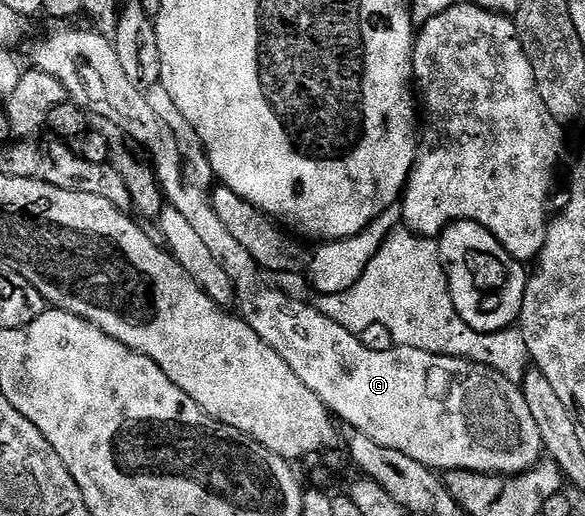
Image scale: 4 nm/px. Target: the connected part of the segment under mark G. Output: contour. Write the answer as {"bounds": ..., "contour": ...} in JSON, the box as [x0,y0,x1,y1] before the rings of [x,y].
{"bounds":[30,28,545,476],"contour":[[[75,28],[69,29],[68,32],[55,32],[52,36],[47,36],[44,40],[39,40],[32,46],[31,60],[30,63],[34,65],[34,67],[57,78],[57,80],[65,86],[66,90],[68,90],[70,99],[78,104],[80,108],[86,110],[92,117],[100,116],[100,121],[117,126],[121,129],[124,137],[126,137],[128,141],[136,140],[141,147],[148,148],[148,150],[155,155],[153,171],[159,181],[159,186],[164,197],[169,201],[170,207],[175,208],[181,214],[185,214],[185,218],[189,218],[189,222],[193,225],[193,230],[204,240],[205,246],[212,252],[213,258],[217,258],[217,262],[221,262],[225,274],[229,274],[229,278],[235,287],[235,300],[237,301],[237,305],[239,304],[239,309],[237,309],[238,315],[273,351],[281,354],[281,358],[285,358],[285,362],[291,367],[293,374],[297,374],[297,378],[301,378],[301,382],[305,382],[305,386],[309,386],[309,390],[313,390],[342,423],[344,420],[345,423],[352,424],[350,427],[354,429],[354,431],[373,438],[373,442],[377,442],[381,446],[389,446],[389,450],[401,450],[401,454],[409,454],[409,458],[421,462],[425,467],[432,470],[440,470],[439,468],[443,468],[442,470],[446,470],[447,472],[452,472],[453,470],[469,470],[470,472],[484,472],[485,474],[493,474],[494,476],[516,476],[517,474],[527,472],[529,469],[534,468],[536,464],[544,459],[545,453],[543,443],[541,442],[541,430],[537,430],[537,421],[533,419],[533,413],[529,411],[529,402],[525,402],[523,389],[518,383],[513,382],[509,378],[505,378],[501,374],[497,374],[497,370],[493,370],[489,366],[474,364],[471,360],[462,360],[456,356],[429,354],[425,350],[404,348],[402,346],[396,346],[384,353],[369,350],[362,344],[360,337],[356,335],[356,333],[337,326],[337,322],[333,322],[328,316],[321,314],[318,307],[311,305],[310,308],[309,305],[302,304],[299,300],[290,300],[289,297],[282,296],[277,289],[270,288],[270,286],[263,281],[263,276],[265,277],[264,269],[260,268],[259,263],[251,257],[249,250],[245,250],[245,246],[241,246],[241,242],[237,242],[237,238],[233,238],[233,234],[229,234],[228,228],[225,227],[225,222],[221,222],[221,218],[217,218],[217,214],[211,205],[210,195],[208,195],[206,191],[203,193],[199,188],[191,188],[190,182],[183,180],[183,164],[179,161],[179,148],[173,141],[167,140],[166,132],[168,125],[161,118],[157,118],[157,114],[153,114],[153,106],[149,106],[146,95],[139,92],[137,86],[133,86],[133,82],[129,82],[129,77],[125,75],[121,61],[117,59],[117,50],[115,49],[114,43],[112,43],[108,37],[106,40],[99,32],[78,32]]]}

